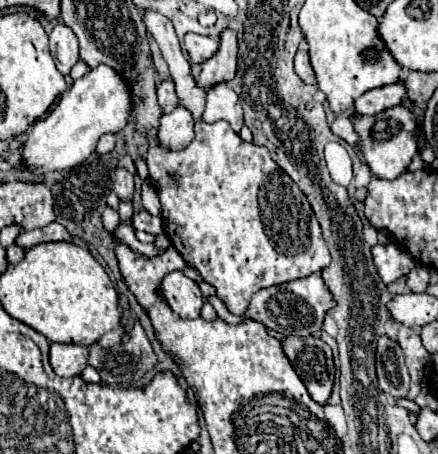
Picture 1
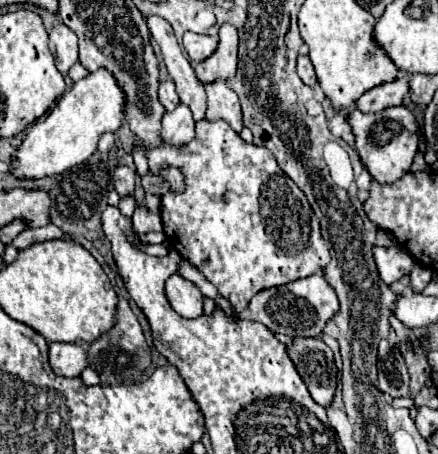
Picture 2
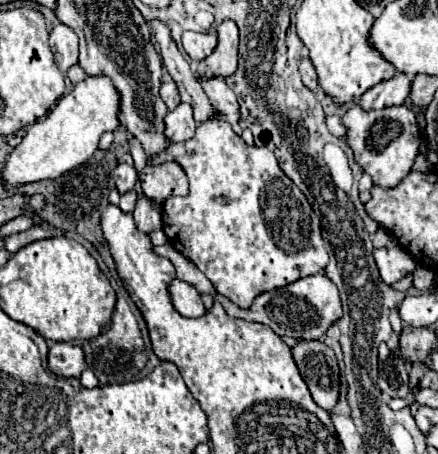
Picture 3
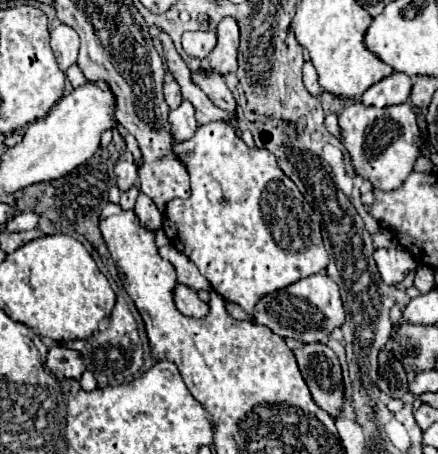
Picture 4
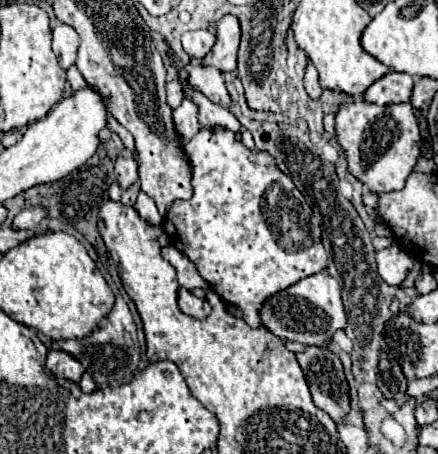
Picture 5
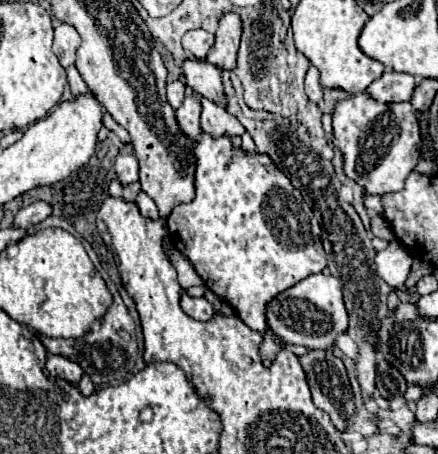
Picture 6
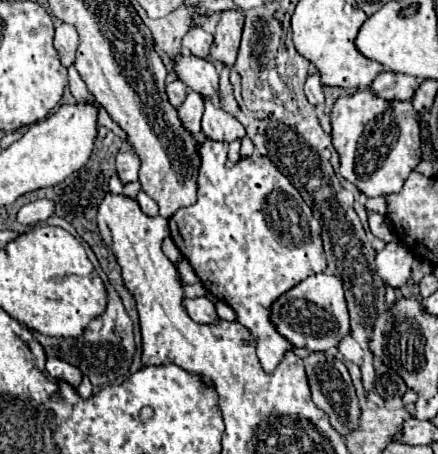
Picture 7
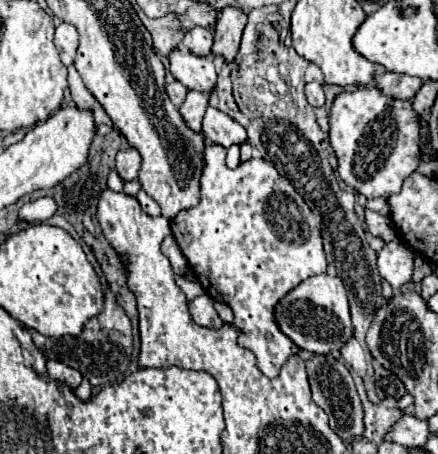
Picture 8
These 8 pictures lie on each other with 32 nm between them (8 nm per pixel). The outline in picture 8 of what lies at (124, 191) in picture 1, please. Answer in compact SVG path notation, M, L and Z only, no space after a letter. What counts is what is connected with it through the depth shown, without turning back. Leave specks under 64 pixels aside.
M136 148L120 150L116 156L116 170L122 180L136 180L140 164L142 164L142 158Z

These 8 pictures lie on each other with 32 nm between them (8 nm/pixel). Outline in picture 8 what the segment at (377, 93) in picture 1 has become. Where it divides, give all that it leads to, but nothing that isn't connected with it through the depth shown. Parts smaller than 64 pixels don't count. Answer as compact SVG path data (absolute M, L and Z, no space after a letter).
M384 72L382 76L378 76L376 86L388 96L396 96L396 98L402 98L402 100L412 100L416 96L416 92L420 90L422 80L414 78L414 76L406 76L406 74Z

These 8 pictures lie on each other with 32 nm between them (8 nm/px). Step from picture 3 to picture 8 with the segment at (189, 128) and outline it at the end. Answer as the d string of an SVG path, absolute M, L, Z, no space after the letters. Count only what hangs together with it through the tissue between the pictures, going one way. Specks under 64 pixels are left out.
M190 90L184 104L180 106L180 114L194 132L202 132L202 118L208 108L208 102L210 102L210 92Z

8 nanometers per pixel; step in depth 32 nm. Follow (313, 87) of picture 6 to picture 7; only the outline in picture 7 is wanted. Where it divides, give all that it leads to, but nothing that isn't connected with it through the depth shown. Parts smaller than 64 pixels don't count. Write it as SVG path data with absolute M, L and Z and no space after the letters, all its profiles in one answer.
M310 76L306 80L306 98L310 104L318 106L324 102L324 92L322 92L322 82L318 76Z

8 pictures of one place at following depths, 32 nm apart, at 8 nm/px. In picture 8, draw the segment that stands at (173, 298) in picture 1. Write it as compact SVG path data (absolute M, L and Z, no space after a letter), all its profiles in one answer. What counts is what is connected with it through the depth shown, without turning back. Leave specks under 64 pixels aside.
M200 294L194 300L190 300L190 312L192 312L192 318L196 320L196 324L200 324L200 326L220 330L224 324L220 320L220 316L216 314L216 310L212 306L212 298L208 294Z

